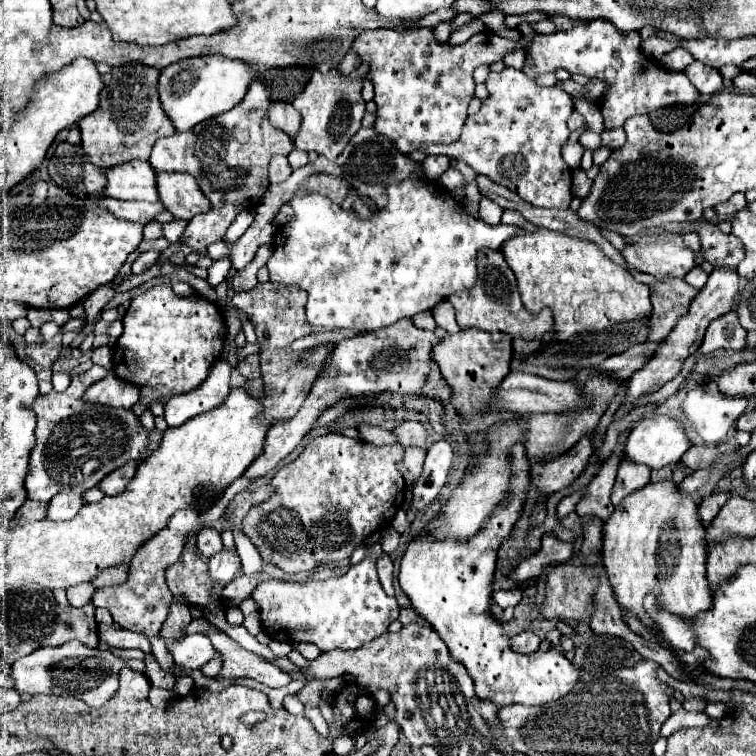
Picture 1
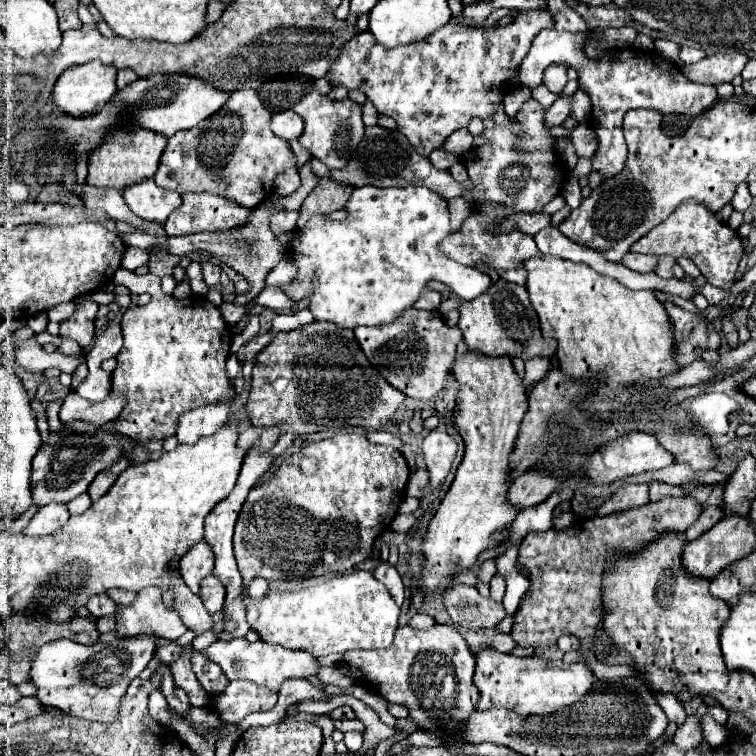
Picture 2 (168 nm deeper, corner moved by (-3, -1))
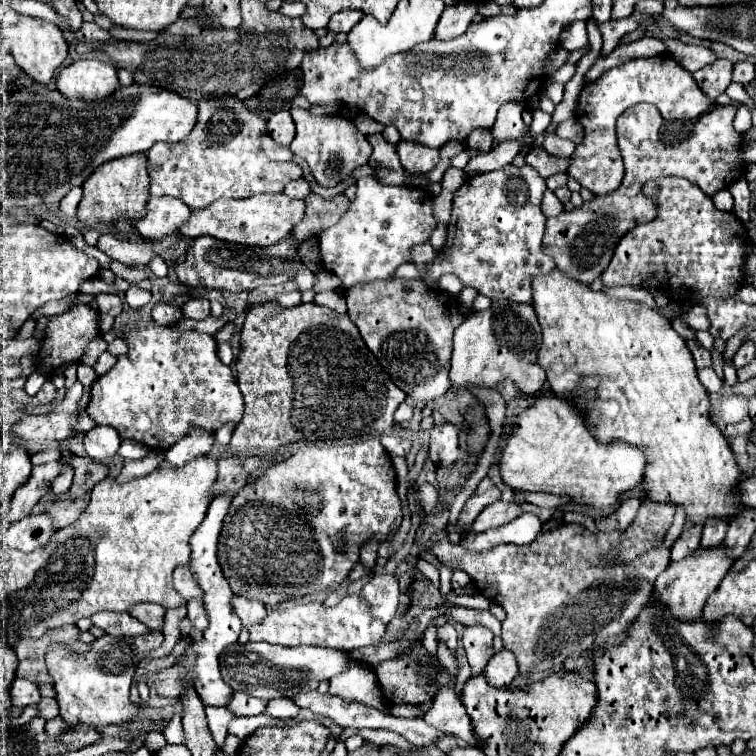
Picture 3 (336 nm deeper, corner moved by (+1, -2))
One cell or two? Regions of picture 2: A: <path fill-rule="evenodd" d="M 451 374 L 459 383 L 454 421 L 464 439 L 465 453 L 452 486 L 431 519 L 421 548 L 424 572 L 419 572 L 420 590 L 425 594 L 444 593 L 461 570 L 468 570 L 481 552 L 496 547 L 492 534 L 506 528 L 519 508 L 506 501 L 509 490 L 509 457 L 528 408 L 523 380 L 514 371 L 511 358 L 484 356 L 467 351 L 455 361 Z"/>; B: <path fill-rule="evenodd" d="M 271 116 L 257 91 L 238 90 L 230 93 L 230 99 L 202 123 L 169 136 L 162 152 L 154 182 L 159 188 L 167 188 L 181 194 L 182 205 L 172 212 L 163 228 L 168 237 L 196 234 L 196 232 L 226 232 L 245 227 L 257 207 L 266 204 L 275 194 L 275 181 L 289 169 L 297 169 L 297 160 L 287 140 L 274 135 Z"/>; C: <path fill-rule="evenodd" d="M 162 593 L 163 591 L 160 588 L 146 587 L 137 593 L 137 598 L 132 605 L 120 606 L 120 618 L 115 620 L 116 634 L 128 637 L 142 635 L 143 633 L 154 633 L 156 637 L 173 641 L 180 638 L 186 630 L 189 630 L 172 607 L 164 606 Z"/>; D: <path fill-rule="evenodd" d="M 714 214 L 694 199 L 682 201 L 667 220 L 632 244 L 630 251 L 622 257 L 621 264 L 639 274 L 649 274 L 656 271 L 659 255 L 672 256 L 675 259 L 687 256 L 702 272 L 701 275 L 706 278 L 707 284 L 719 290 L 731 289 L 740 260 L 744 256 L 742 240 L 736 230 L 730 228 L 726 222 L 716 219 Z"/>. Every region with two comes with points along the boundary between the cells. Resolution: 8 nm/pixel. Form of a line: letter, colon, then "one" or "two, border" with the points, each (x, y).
A: one
B: two, border (181, 195), (188, 191), (217, 193), (253, 210)
C: one
D: two, border (629, 252), (655, 254), (657, 256)

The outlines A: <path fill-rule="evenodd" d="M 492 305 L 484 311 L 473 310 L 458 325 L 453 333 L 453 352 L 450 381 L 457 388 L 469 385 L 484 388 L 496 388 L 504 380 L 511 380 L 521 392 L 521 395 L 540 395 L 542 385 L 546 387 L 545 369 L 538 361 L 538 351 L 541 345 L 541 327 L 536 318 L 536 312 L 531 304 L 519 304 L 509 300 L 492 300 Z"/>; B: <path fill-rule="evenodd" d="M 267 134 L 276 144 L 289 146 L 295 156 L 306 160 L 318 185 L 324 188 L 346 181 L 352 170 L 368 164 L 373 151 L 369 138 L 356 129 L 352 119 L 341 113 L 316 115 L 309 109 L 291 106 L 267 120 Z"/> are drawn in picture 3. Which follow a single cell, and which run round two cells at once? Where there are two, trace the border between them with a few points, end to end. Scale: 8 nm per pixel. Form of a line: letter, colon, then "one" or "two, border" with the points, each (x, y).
A: one
B: two, border (289, 109), (295, 130), (289, 146)

